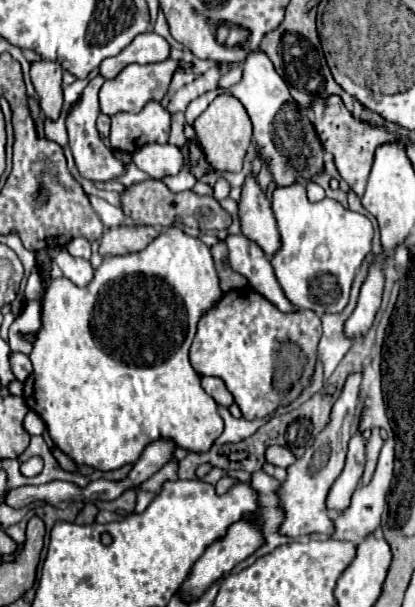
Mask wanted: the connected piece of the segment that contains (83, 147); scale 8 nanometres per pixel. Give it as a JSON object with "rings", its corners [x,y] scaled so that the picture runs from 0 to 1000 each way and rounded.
{"rings":[[[231,124],[227,130],[217,130],[217,137],[207,140],[202,147],[202,157],[198,163],[173,176],[164,196],[159,196],[159,209],[164,209],[164,226],[169,226],[169,245],[173,245],[173,255],[178,255],[178,265],[183,265],[183,275],[193,282],[198,292],[217,295],[217,298],[270,298],[270,295],[284,295],[304,285],[304,269],[280,262],[275,252],[246,236],[236,216],[231,216],[231,193],[241,186],[236,180],[236,150],[251,137],[251,127]]]}

